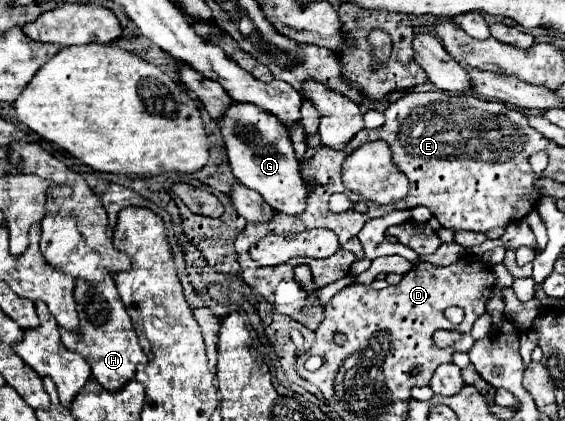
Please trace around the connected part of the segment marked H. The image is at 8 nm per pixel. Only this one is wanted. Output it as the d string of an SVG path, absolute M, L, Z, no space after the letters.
M103 272L103 278L95 284L79 280L75 284L75 302L79 312L79 330L69 332L61 330L61 342L67 350L83 354L87 364L93 370L93 378L109 392L121 390L135 376L137 364L145 364L147 356L143 354L137 334L133 332L131 318L119 298L117 286L109 272Z

